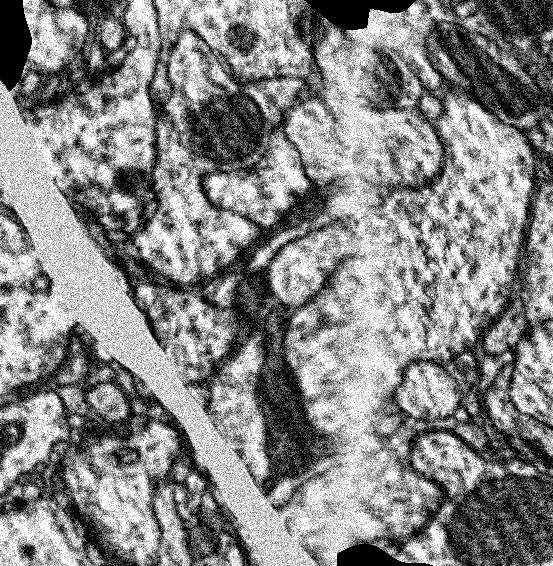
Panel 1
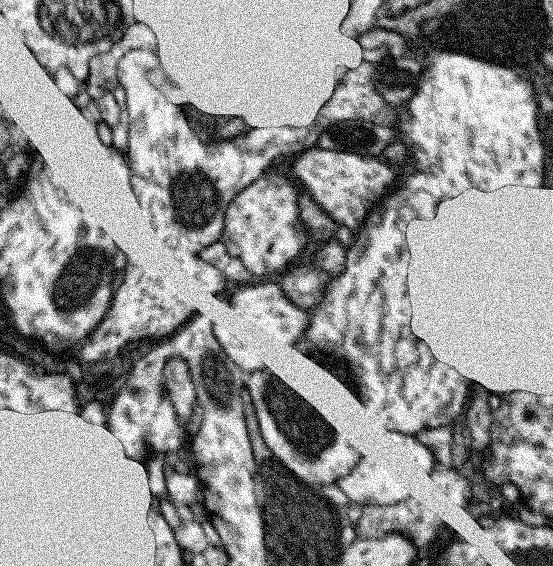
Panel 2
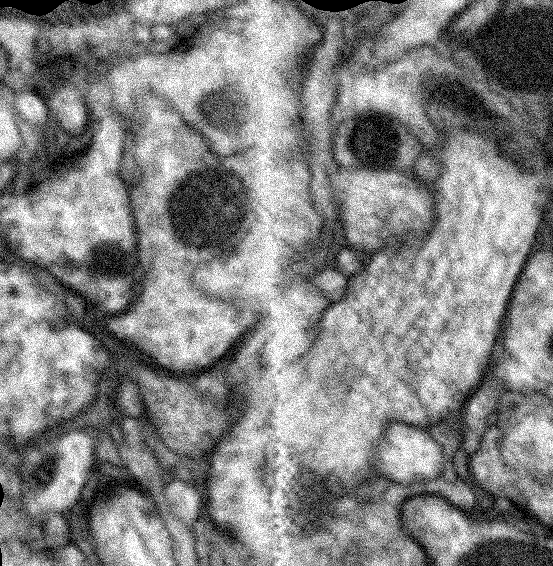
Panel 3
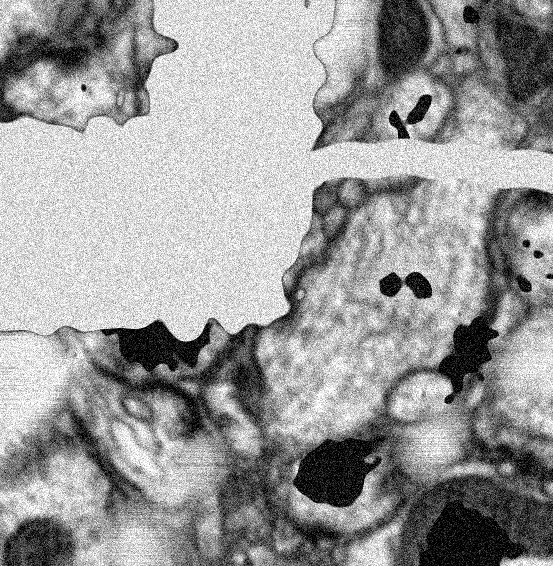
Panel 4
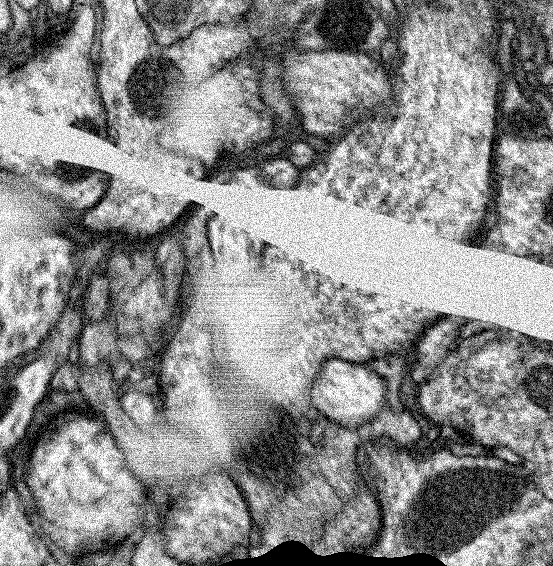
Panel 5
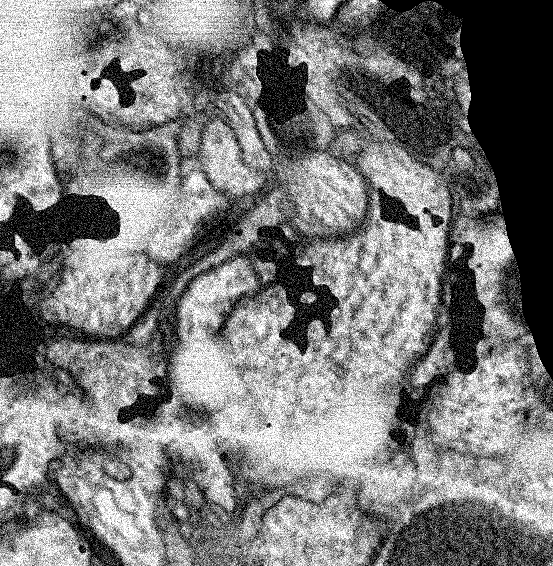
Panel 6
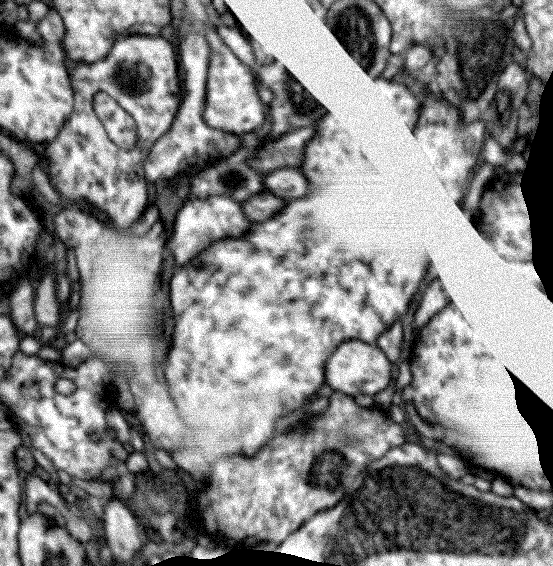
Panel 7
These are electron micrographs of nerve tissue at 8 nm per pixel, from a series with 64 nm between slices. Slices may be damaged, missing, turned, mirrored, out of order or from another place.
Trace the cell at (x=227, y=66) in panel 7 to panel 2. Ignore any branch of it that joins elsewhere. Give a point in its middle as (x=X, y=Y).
(x=259, y=222)

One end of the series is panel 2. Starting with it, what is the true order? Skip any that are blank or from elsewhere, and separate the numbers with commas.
2, 5, 3, 1, 6, 4, 7

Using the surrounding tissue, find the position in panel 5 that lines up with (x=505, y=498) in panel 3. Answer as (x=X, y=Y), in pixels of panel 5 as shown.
(x=450, y=426)

